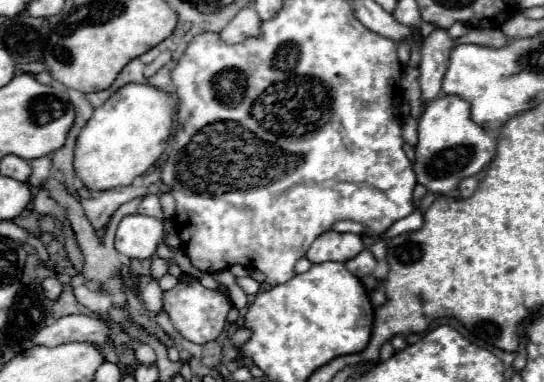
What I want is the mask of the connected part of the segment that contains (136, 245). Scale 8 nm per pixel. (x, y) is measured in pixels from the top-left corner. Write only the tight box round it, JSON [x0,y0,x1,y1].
[114,215,164,259]

